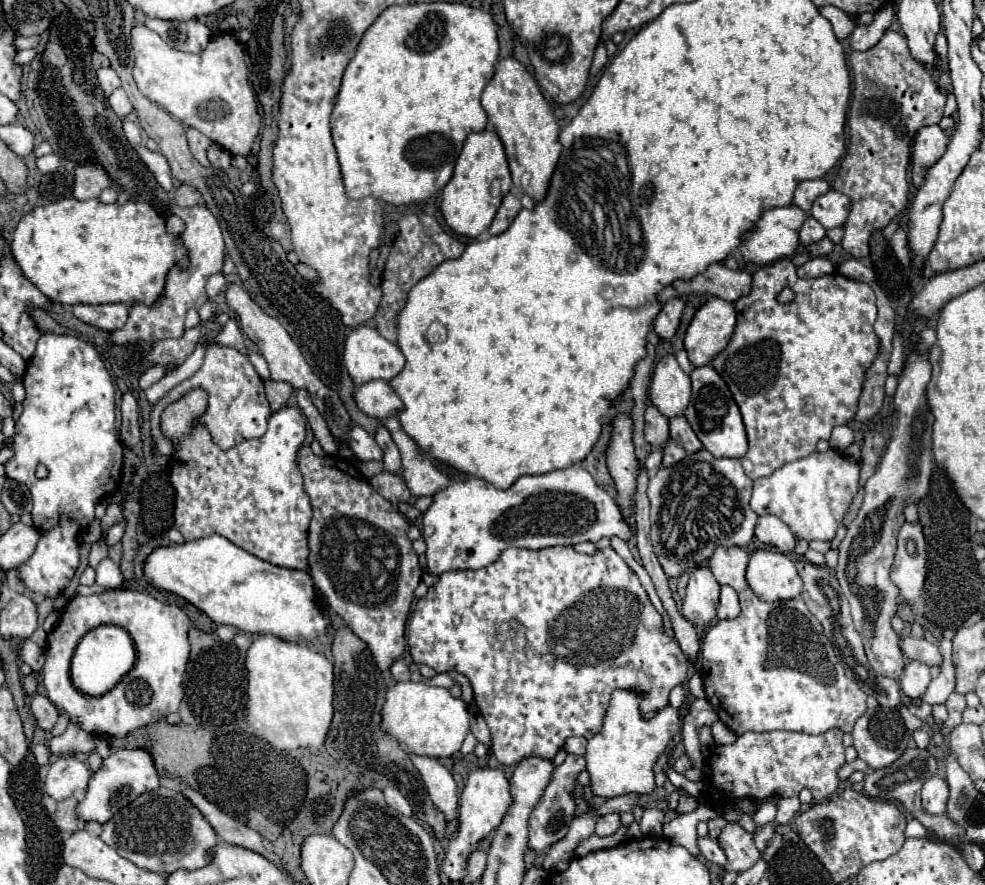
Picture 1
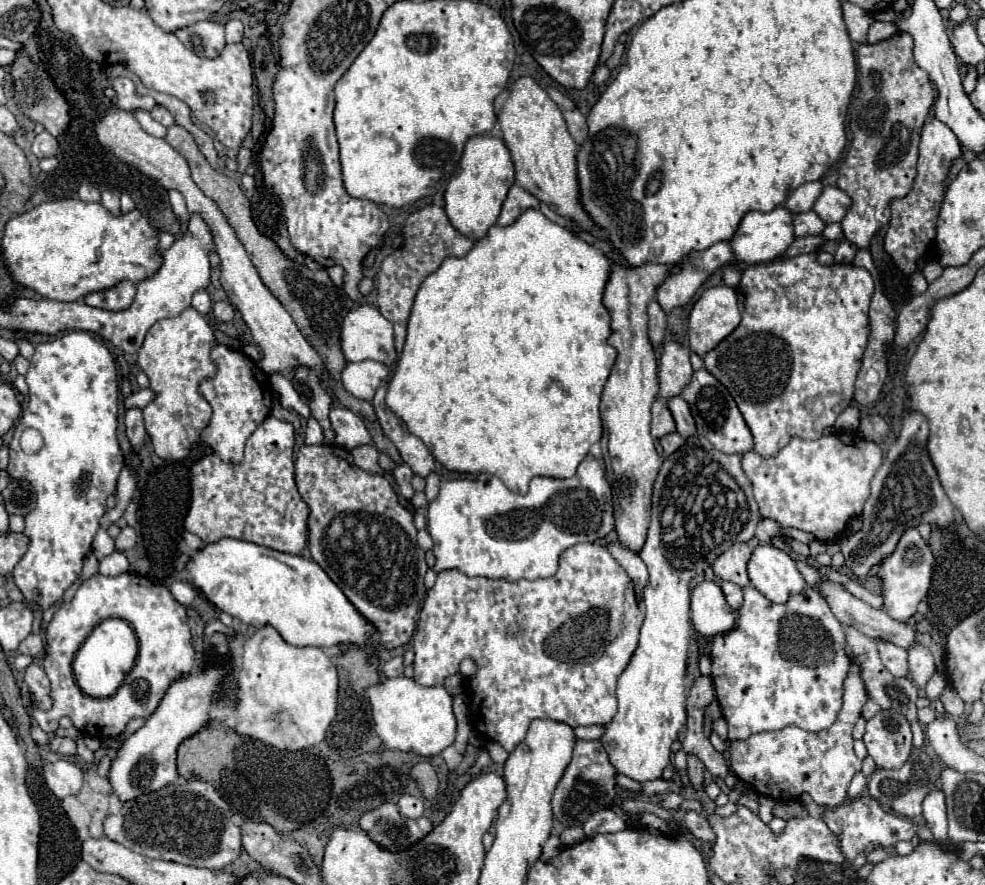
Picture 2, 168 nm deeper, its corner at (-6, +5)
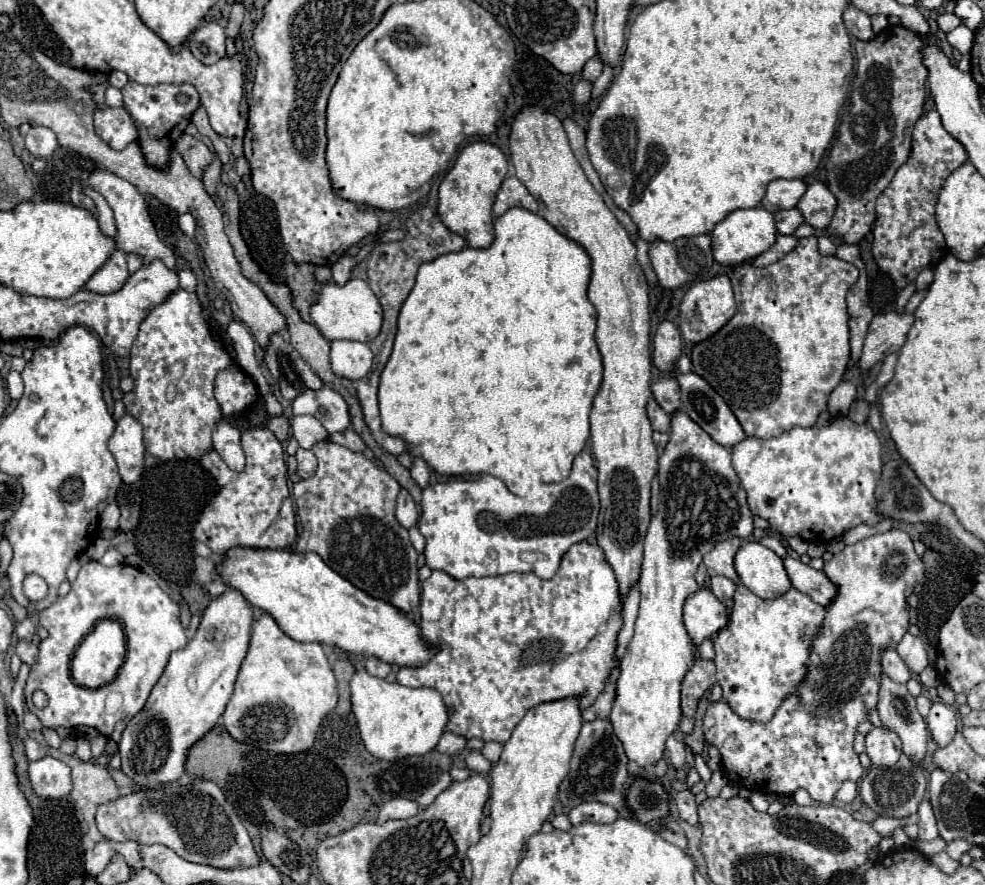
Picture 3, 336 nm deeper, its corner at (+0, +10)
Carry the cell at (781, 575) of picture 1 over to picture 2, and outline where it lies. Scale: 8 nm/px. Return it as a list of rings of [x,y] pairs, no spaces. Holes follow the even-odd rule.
[[[759,544],[753,550],[747,574],[753,588],[775,604],[787,602],[789,596],[799,594],[805,588],[805,580],[801,578],[793,558],[773,544]]]

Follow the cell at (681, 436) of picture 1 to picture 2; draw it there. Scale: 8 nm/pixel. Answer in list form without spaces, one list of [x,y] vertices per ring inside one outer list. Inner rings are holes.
[[[679,396],[669,398],[667,408],[671,410],[671,414],[675,418],[675,424],[677,424],[677,432],[683,438],[689,438],[689,436],[693,436],[697,432],[693,416],[691,416],[691,410],[689,410],[689,406],[687,406],[687,402],[683,398],[679,398]]]

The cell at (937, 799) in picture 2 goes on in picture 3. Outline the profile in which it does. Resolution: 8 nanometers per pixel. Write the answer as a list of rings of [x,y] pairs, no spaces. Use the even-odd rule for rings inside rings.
[[[923,799],[919,803],[919,837],[917,839],[923,839],[923,841],[931,841],[935,837],[939,837],[939,831],[937,831],[937,821],[935,821],[935,815],[933,815],[933,807],[927,799]]]

